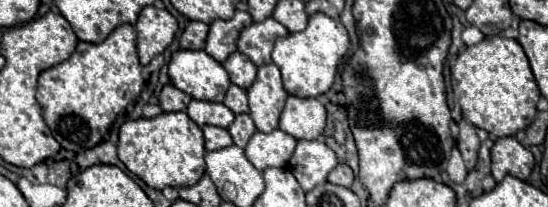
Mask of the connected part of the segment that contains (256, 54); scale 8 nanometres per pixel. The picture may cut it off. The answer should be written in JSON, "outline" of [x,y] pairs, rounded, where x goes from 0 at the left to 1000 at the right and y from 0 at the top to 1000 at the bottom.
{"outline":[[[496,82],[474,111],[460,111],[438,150],[434,246],[456,275],[456,295],[471,324],[493,304],[493,256],[507,169],[526,169],[526,140]]]}

